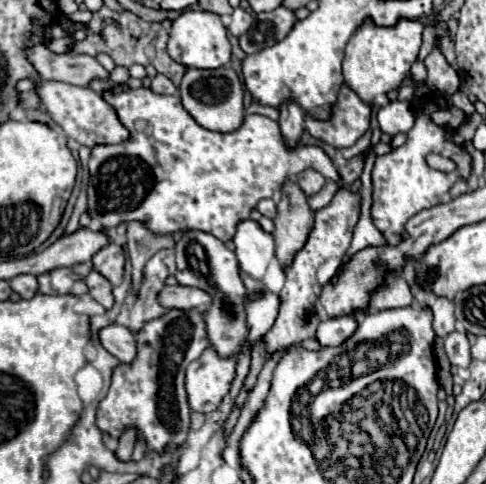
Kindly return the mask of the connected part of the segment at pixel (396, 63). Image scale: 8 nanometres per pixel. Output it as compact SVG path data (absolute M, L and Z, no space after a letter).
M402 18L394 26L376 26L374 22L362 22L346 46L344 58L344 82L364 100L372 102L378 94L388 94L390 90L400 88L402 80L408 76L410 66L418 58L422 44L422 20Z

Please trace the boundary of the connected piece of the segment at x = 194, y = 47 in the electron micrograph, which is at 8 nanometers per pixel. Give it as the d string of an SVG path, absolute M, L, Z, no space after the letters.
M186 10L172 22L168 52L176 62L188 68L220 68L230 62L230 42L226 26L214 12Z

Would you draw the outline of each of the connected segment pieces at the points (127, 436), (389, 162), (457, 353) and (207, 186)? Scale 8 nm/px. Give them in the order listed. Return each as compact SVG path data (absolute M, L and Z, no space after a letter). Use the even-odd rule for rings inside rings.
M128 426L124 428L120 440L118 440L118 446L116 446L116 456L120 460L130 460L132 458L132 450L134 450L134 444L136 444L136 436L138 436L138 428L136 426Z
M428 100L428 104L424 104L422 108L416 110L416 124L414 128L408 132L408 140L404 146L392 150L386 156L378 156L374 170L372 170L372 184L374 184L374 192L372 192L372 216L374 220L388 220L392 226L384 232L384 238L388 244L398 244L400 236L404 232L404 224L418 214L420 210L432 208L436 204L440 204L444 200L444 194L452 188L452 184L458 178L468 178L470 176L470 156L466 154L466 150L458 144L454 144L452 140L448 140L448 130L434 124L430 120L430 114L438 110L438 106L434 104L434 100ZM426 154L440 154L450 158L452 162L456 162L458 168L458 176L456 174L446 174L446 172L438 172L432 170L426 164Z
M450 332L444 338L444 348L448 354L448 360L452 366L460 366L460 368L468 368L470 366L470 342L466 338L466 332Z
M120 88L120 90L108 90L104 92L104 98L114 106L114 110L118 112L120 116L120 122L132 132L132 140L128 140L128 144L116 144L116 146L96 146L92 148L92 156L90 156L90 184L88 184L88 212L92 218L100 220L102 228L114 228L118 226L120 222L132 222L132 220L140 220L146 224L146 228L150 228L152 232L156 234L174 234L174 232L180 232L180 230L188 230L188 228L200 228L202 232L208 232L208 234L214 234L216 238L228 242L232 238L232 232L236 232L236 220L244 220L250 216L250 210L262 200L262 198L272 198L280 188L282 184L286 182L286 178L292 178L296 174L300 174L304 168L314 168L318 170L324 178L328 180L334 180L334 182L340 182L340 174L338 174L338 168L336 164L330 160L330 156L320 148L320 146L308 146L308 144L302 144L298 142L296 146L286 146L284 144L284 138L282 138L282 132L280 132L280 126L278 122L270 120L270 118L264 118L264 116L246 116L244 124L236 130L236 132L230 132L230 134L222 134L222 132L212 132L212 130L206 130L202 128L182 106L180 102L180 96L162 96L162 94L154 94L150 88L138 88L138 90L132 90L132 88Z

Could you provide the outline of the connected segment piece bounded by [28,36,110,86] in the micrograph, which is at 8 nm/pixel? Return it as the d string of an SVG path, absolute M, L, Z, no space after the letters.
M32 36L34 46L28 50L28 58L32 60L36 72L44 80L66 82L74 86L88 86L92 80L108 80L108 72L98 64L96 58L84 54L54 54L48 46L40 44L36 36Z

